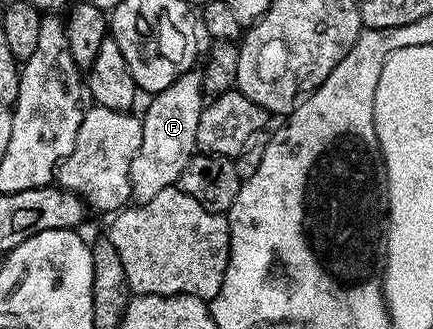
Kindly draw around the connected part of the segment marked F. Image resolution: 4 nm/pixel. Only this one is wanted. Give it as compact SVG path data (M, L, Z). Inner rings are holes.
M197 69L189 70L168 88L153 95L141 115L142 139L138 154L132 156L130 169L130 197L141 204L175 185L184 172L188 160L196 153L196 124L200 124L200 112L204 105L203 75Z

